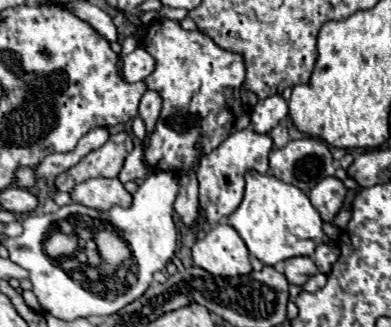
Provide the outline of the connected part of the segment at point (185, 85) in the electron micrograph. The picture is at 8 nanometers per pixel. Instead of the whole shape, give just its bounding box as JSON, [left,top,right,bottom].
[144,19,250,175]

